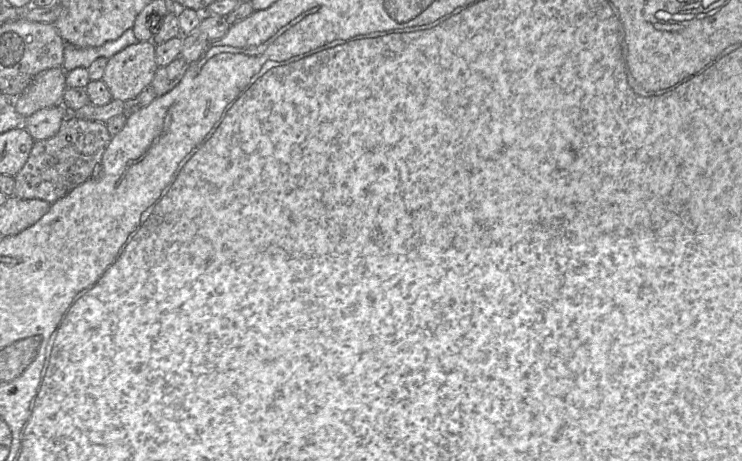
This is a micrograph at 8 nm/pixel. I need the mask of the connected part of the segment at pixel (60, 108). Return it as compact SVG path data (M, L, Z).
M63 104L50 106L24 118L22 126L35 141L48 139L57 134L69 113Z

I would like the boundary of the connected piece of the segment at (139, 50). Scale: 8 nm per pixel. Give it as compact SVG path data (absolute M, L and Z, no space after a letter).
M139 41L108 59L102 81L114 100L135 98L150 86L158 69L156 44Z

